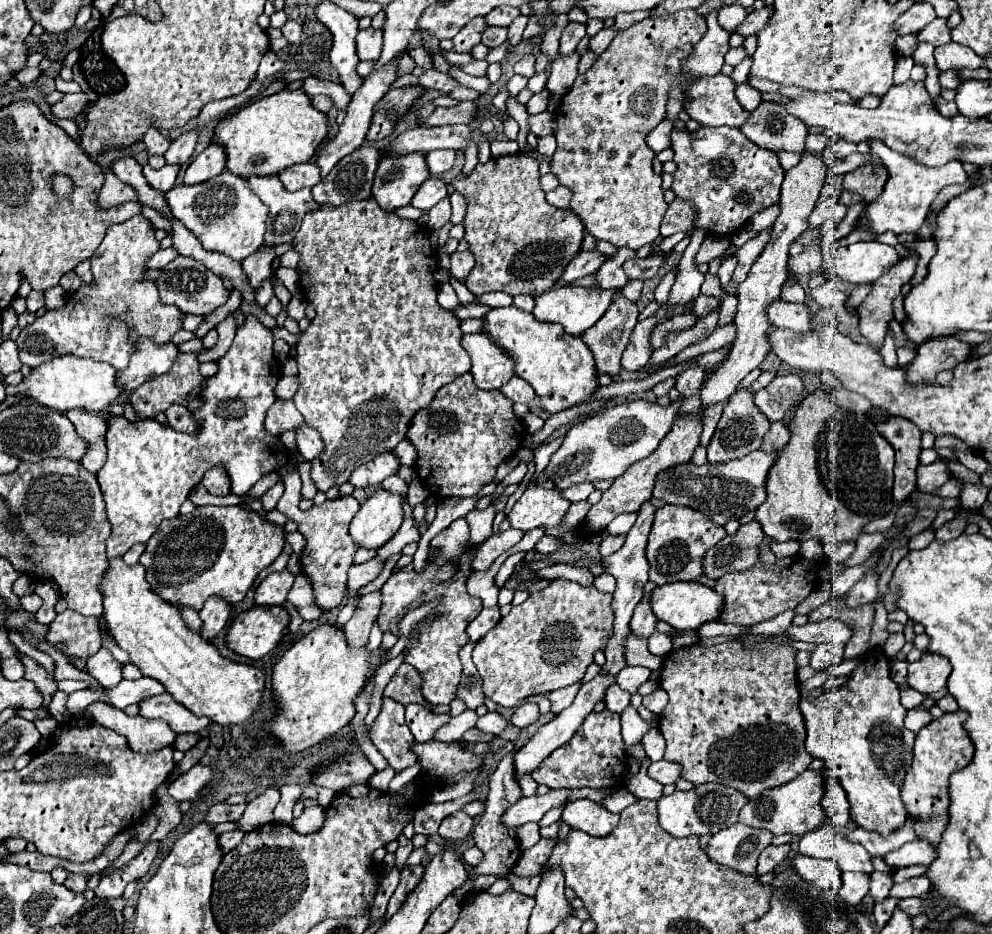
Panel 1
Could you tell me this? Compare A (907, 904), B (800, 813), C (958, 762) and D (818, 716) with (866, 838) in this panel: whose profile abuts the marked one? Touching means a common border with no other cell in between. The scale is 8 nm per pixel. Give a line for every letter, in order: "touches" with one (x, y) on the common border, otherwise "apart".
A: apart
B: apart
C: touches (917, 829)
D: touches (882, 832)

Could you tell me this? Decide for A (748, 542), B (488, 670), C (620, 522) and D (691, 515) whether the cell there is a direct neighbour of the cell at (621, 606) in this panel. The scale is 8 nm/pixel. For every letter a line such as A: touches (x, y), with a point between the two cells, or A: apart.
A: apart
B: touches (612, 623)
C: touches (634, 523)
D: touches (646, 545)

